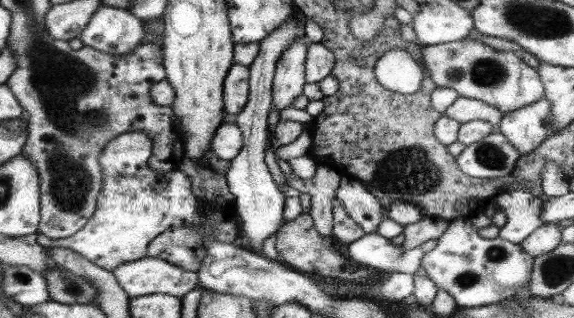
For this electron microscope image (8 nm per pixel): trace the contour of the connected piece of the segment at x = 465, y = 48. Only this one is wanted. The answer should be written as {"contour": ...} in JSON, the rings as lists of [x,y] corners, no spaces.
{"contour":[[[400,23],[400,34],[409,44],[418,44],[422,48],[421,63],[425,75],[438,87],[450,87],[460,97],[484,101],[504,113],[522,109],[544,96],[544,86],[536,68],[530,67],[517,52],[498,51],[477,40],[462,40],[438,45],[422,45],[410,24]]]}

